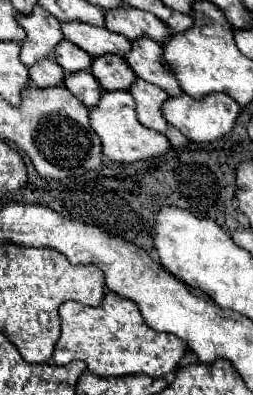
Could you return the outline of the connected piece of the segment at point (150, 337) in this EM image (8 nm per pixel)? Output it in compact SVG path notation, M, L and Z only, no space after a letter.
M107 292L103 304L97 308L79 302L65 302L59 308L59 316L61 338L53 352L53 362L59 366L73 360L83 360L93 374L103 378L133 374L163 378L171 370L179 368L179 362L187 352L187 344L181 338L149 328L137 304L115 292Z

